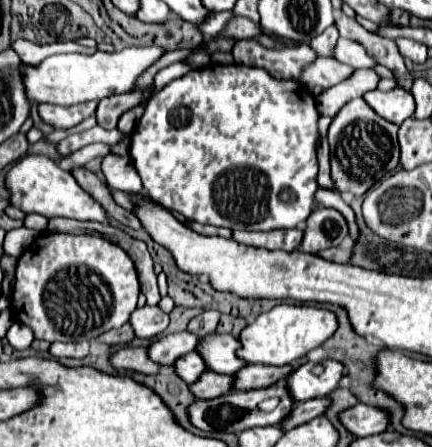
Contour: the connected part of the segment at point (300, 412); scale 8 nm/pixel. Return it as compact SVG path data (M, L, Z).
M313 399L313 401L305 401L305 403L297 403L297 407L293 407L293 415L289 415L289 419L285 419L285 423L281 423L283 431L289 431L301 423L307 423L315 417L319 417L329 405L329 399Z

